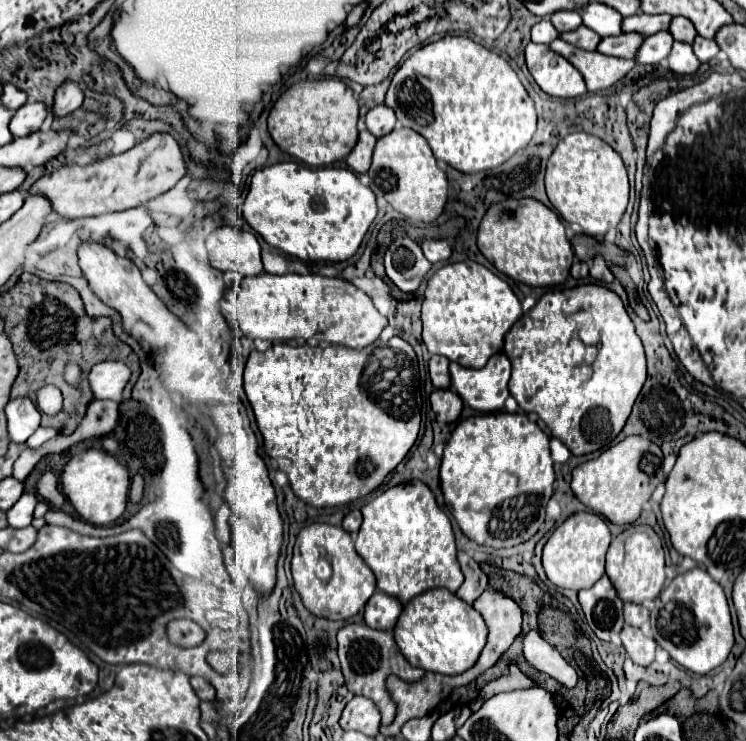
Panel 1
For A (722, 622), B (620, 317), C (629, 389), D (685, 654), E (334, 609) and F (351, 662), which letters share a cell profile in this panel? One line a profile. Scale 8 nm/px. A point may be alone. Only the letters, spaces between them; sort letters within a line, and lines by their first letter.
A D
B C
E
F

